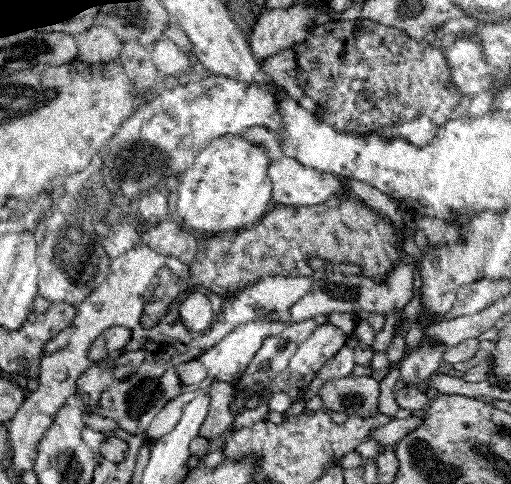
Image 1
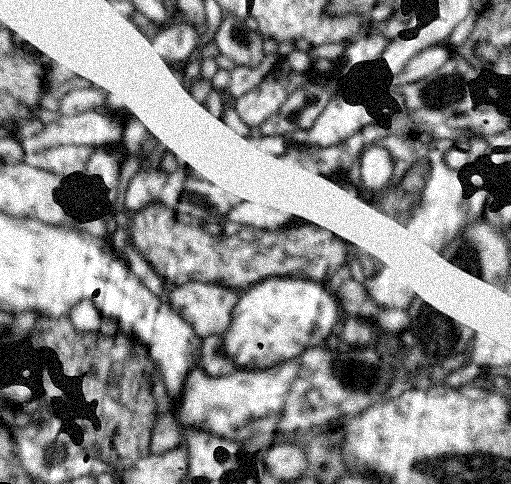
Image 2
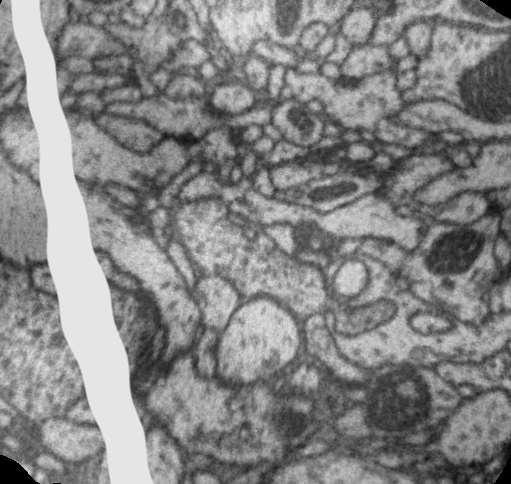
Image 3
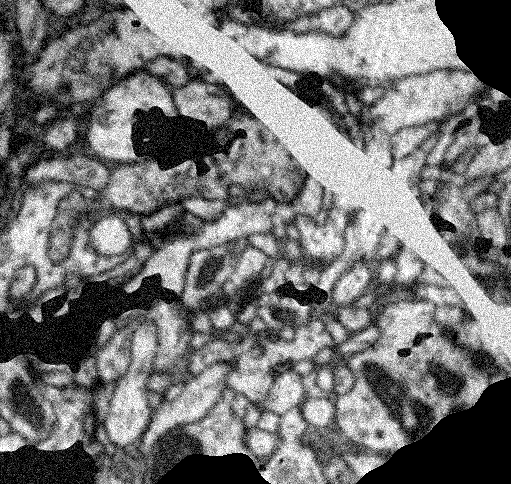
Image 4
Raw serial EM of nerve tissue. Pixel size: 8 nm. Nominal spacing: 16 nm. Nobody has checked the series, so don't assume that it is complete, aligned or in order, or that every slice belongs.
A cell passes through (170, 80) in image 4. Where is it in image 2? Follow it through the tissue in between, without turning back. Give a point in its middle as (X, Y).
(212, 361)

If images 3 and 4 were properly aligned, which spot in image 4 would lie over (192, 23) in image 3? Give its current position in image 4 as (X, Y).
(434, 277)

